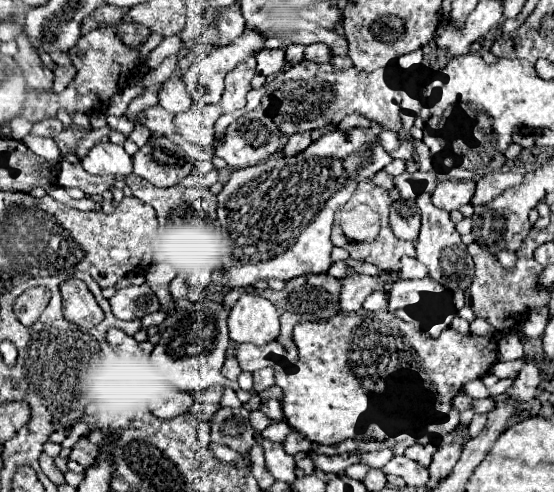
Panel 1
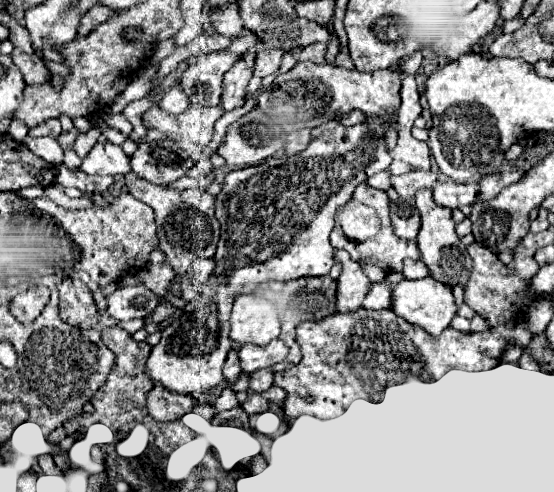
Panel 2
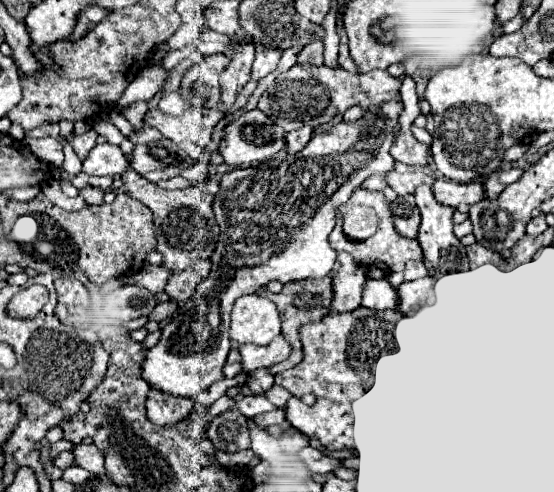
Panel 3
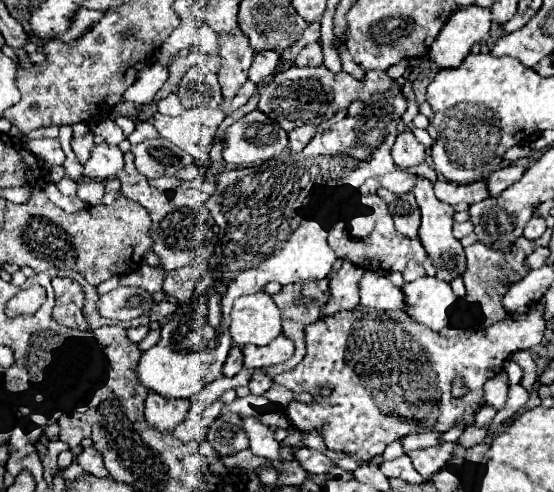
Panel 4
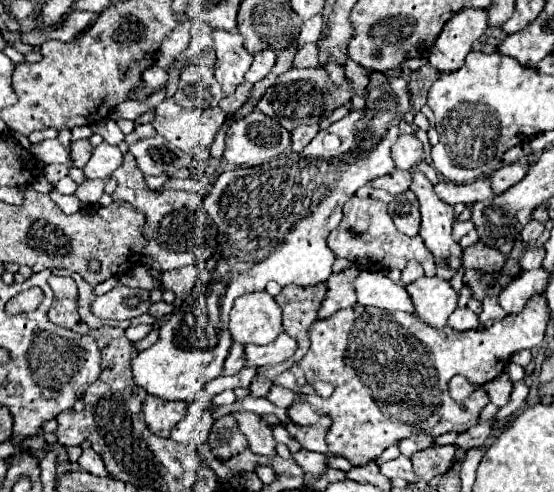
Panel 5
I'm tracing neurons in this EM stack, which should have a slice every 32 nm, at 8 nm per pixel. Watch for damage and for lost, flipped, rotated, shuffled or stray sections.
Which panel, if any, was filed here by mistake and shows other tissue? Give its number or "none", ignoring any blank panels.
none

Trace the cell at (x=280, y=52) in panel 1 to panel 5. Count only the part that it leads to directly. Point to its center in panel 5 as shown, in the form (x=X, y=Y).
(x=264, y=62)

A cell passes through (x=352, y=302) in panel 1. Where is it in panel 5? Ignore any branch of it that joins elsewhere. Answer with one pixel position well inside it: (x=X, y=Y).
(x=342, y=295)

